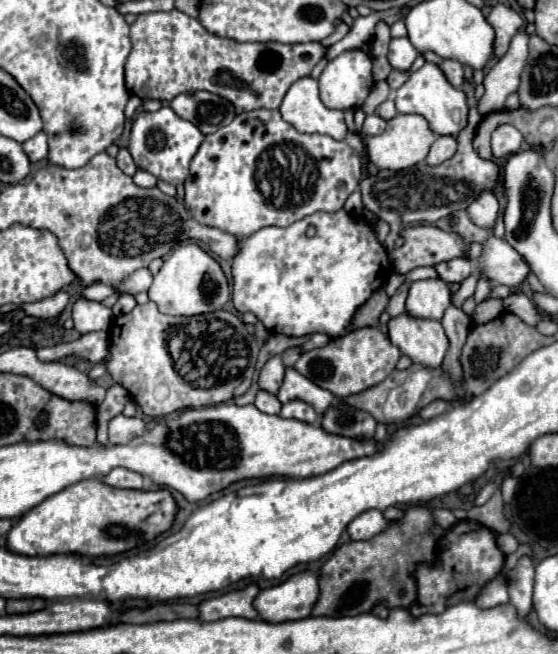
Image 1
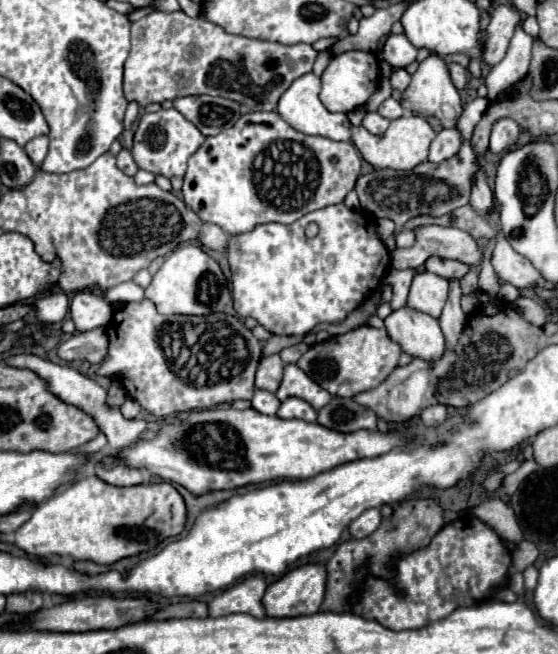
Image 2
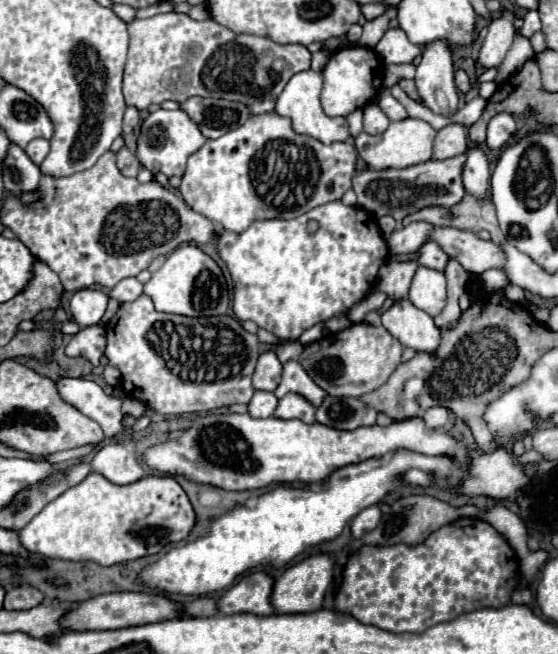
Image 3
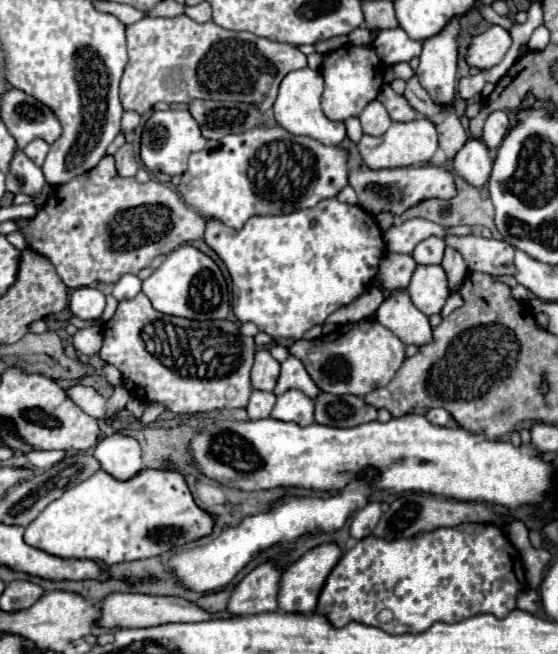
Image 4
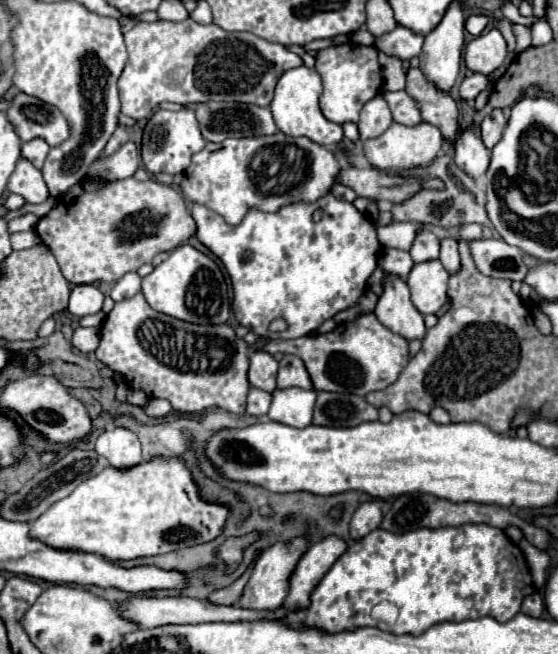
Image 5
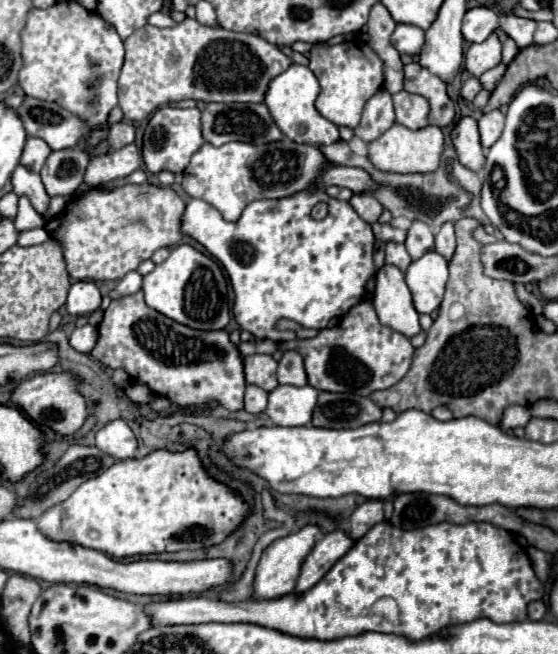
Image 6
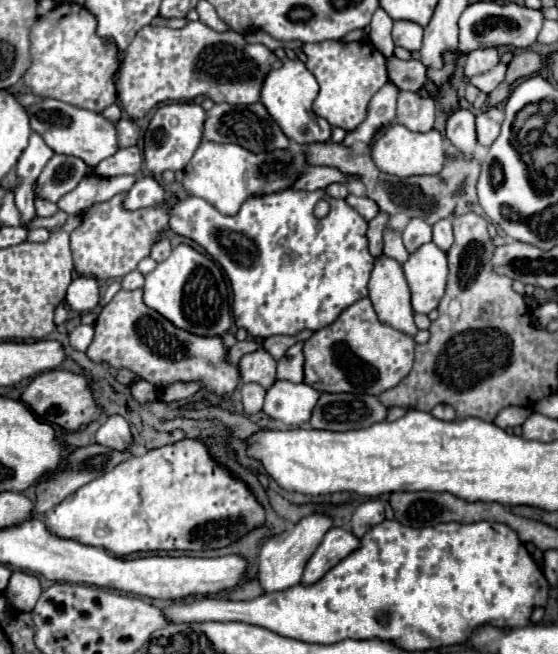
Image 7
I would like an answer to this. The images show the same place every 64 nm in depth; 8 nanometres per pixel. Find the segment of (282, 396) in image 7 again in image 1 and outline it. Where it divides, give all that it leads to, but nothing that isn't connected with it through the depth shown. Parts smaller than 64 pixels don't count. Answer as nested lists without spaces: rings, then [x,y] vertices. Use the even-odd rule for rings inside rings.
[[[290,400],[290,402],[282,404],[280,416],[282,418],[296,418],[296,420],[302,420],[302,422],[316,422],[316,418],[318,418],[314,408],[306,402],[302,402],[302,400]]]

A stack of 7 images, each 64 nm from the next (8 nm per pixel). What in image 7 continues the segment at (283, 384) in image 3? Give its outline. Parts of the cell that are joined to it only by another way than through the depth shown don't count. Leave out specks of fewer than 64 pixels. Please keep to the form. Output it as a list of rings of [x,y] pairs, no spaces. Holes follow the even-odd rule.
[[[296,342],[290,346],[284,354],[284,358],[278,362],[278,378],[280,380],[290,380],[290,382],[302,382],[304,372],[304,354],[302,354],[302,342]]]

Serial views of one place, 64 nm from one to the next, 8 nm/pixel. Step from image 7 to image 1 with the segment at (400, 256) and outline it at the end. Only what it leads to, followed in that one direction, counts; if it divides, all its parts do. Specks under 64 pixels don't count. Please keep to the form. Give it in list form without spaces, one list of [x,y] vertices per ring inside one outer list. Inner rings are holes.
[[[406,280],[404,284],[400,284],[400,288],[396,290],[396,294],[390,298],[386,310],[390,316],[398,316],[404,312],[404,304],[406,304],[406,296],[408,296],[408,288],[410,288],[410,282]]]

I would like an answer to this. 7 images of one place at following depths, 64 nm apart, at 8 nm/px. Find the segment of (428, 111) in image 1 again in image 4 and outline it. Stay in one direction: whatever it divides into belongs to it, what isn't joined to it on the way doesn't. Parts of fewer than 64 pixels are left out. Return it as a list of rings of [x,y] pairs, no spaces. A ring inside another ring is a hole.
[[[454,16],[436,36],[424,40],[416,74],[420,78],[420,84],[430,92],[436,104],[452,102],[456,92],[458,34],[460,18]]]

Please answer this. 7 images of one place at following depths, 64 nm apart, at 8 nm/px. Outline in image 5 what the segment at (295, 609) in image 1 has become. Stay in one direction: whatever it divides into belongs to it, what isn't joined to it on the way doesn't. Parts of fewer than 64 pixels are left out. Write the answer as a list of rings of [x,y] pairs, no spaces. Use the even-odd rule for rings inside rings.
[[[326,536],[324,540],[312,544],[292,572],[284,608],[306,608],[310,602],[310,592],[330,570],[330,566],[346,552],[346,548],[348,546],[340,536]]]

